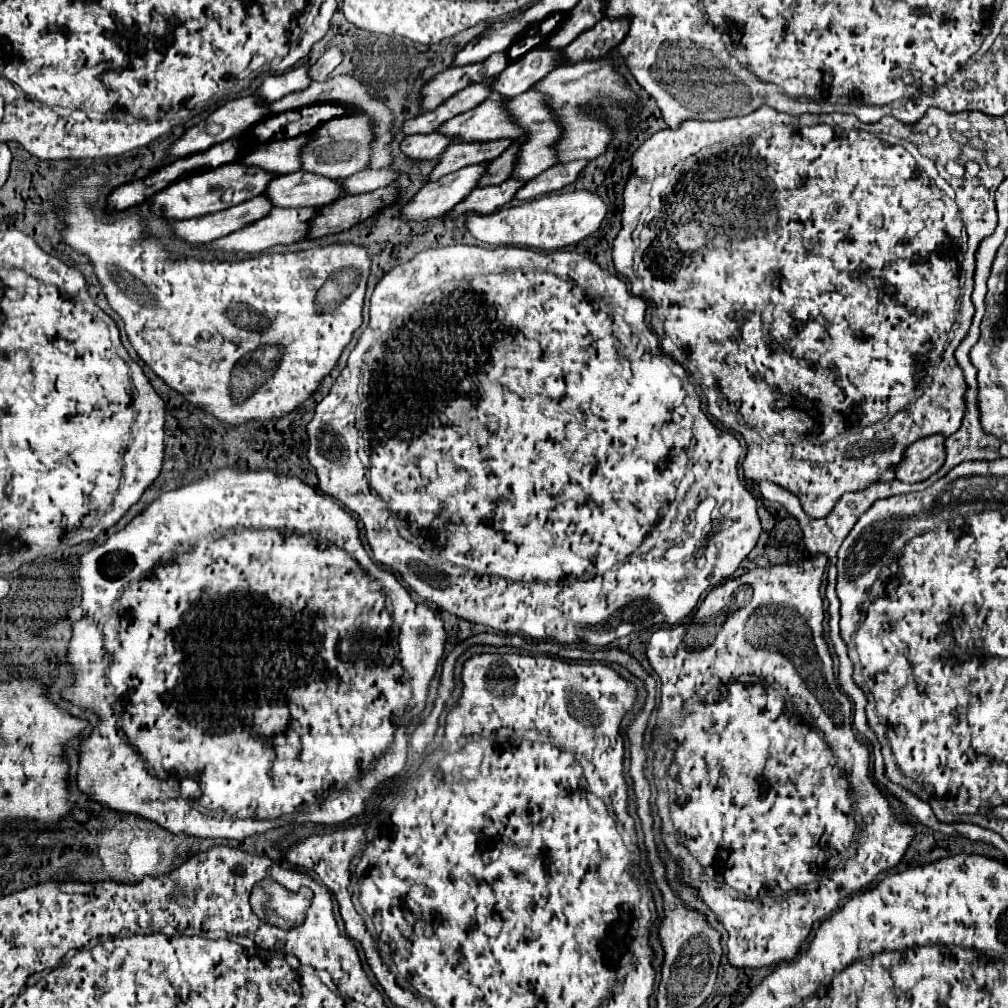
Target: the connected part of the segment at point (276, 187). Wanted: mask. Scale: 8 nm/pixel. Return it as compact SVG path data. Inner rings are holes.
M293 172L293 174L283 174L273 178L269 182L269 190L265 190L269 198L273 198L275 208L305 208L305 206L325 206L341 196L341 186L335 180L329 180L325 176L309 174L309 172Z

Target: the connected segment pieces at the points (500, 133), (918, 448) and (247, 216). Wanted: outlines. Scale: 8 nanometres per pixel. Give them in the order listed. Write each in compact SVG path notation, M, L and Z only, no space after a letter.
M491 94L485 102L481 102L481 106L475 106L465 114L457 114L457 118L441 124L439 130L441 134L453 134L457 142L489 142L497 138L517 140L521 130L507 120L503 112L505 102L507 98Z
M935 434L913 442L913 446L905 450L905 458L901 458L901 466L895 470L895 478L907 484L927 480L945 462L943 440L943 436Z
M265 196L251 198L241 206L231 206L229 210L221 210L217 214L205 214L201 218L177 220L173 222L173 236L177 240L195 244L195 242L209 242L221 238L241 226L263 218L273 206L267 202Z

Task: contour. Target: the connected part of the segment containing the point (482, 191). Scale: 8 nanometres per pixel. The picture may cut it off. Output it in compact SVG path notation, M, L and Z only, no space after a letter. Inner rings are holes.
M505 180L499 186L487 186L487 188L477 188L473 190L473 194L469 194L469 198L465 198L465 202L461 202L461 206L455 206L453 210L449 210L445 214L445 218L459 218L467 212L479 212L479 214L489 214L495 208L505 206L507 202L513 200L513 194L517 188L521 188L523 182L519 180Z

